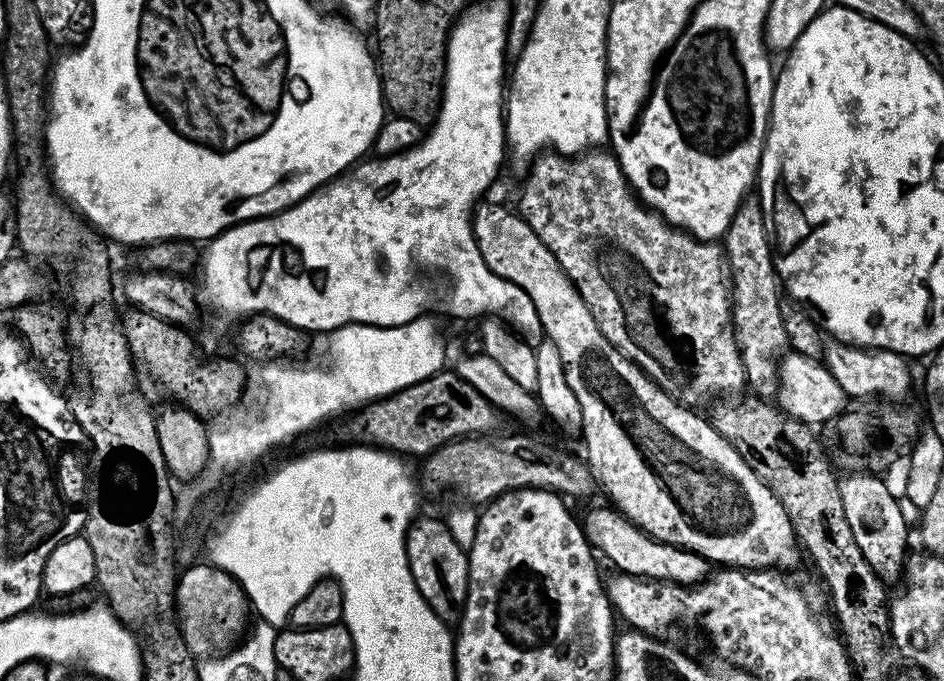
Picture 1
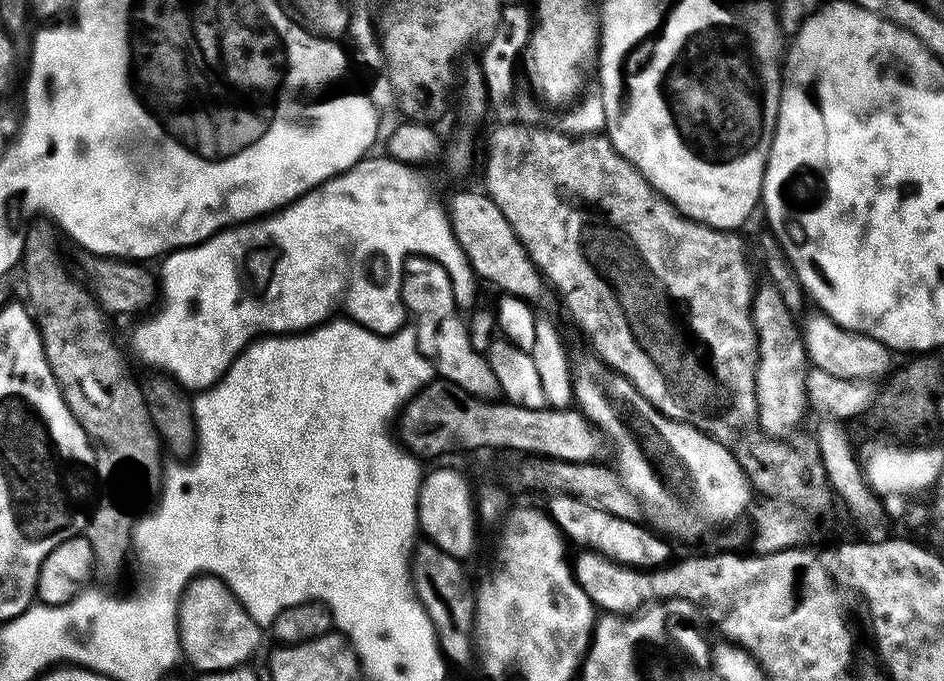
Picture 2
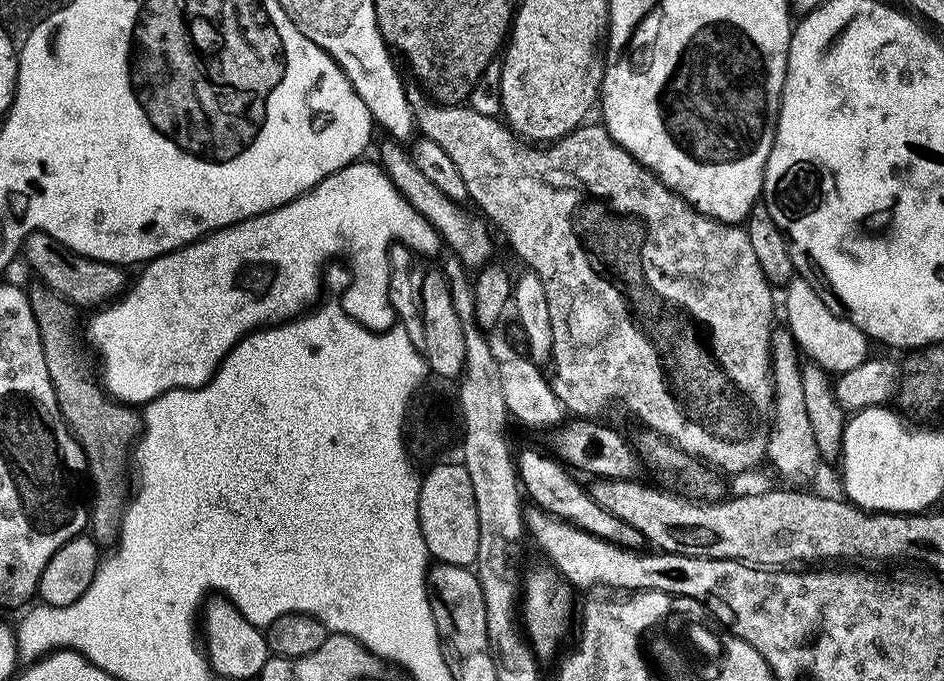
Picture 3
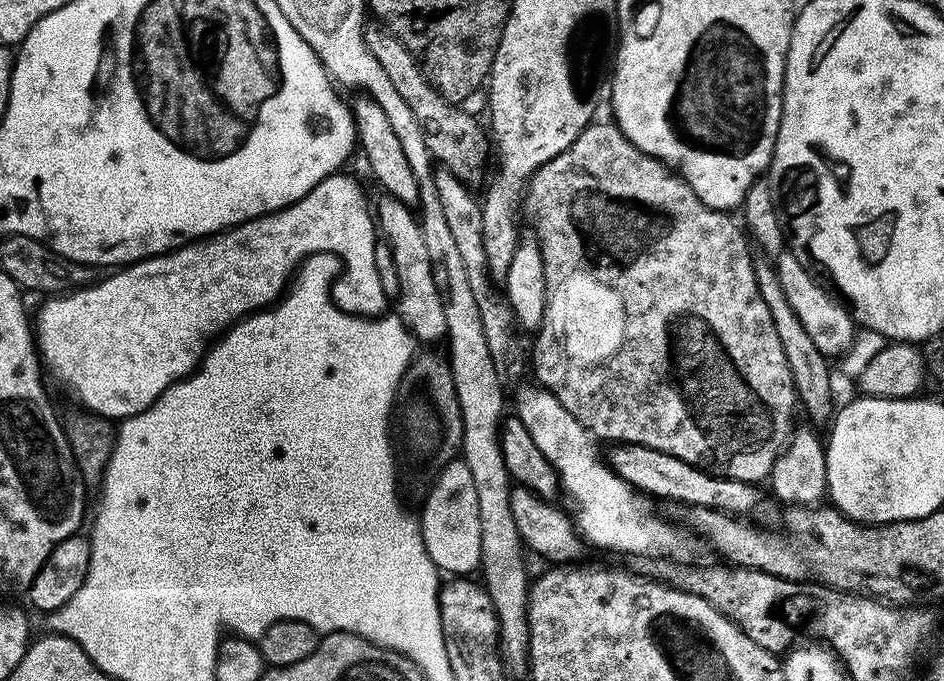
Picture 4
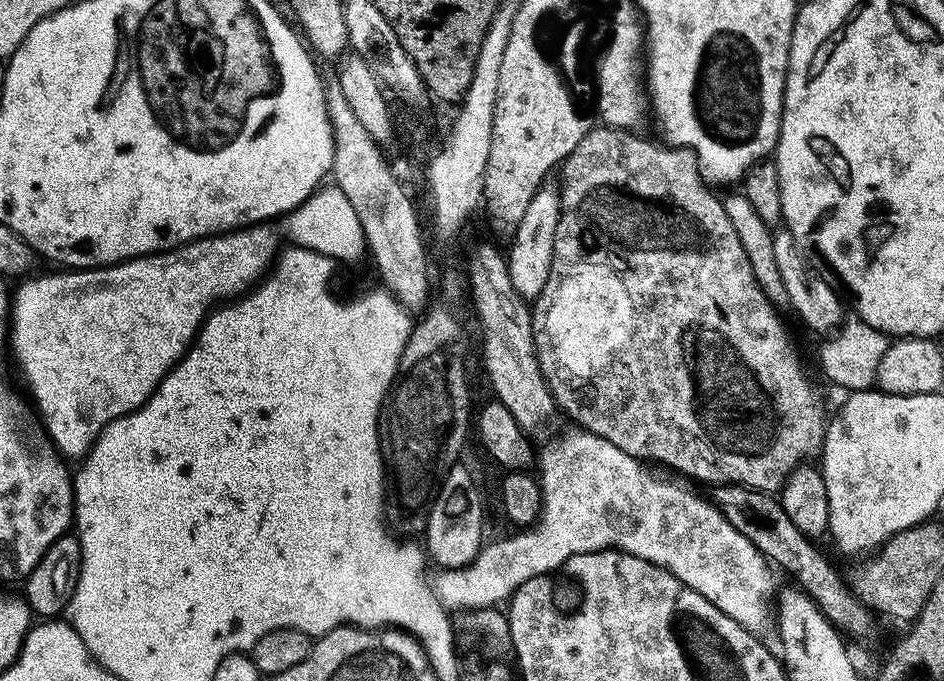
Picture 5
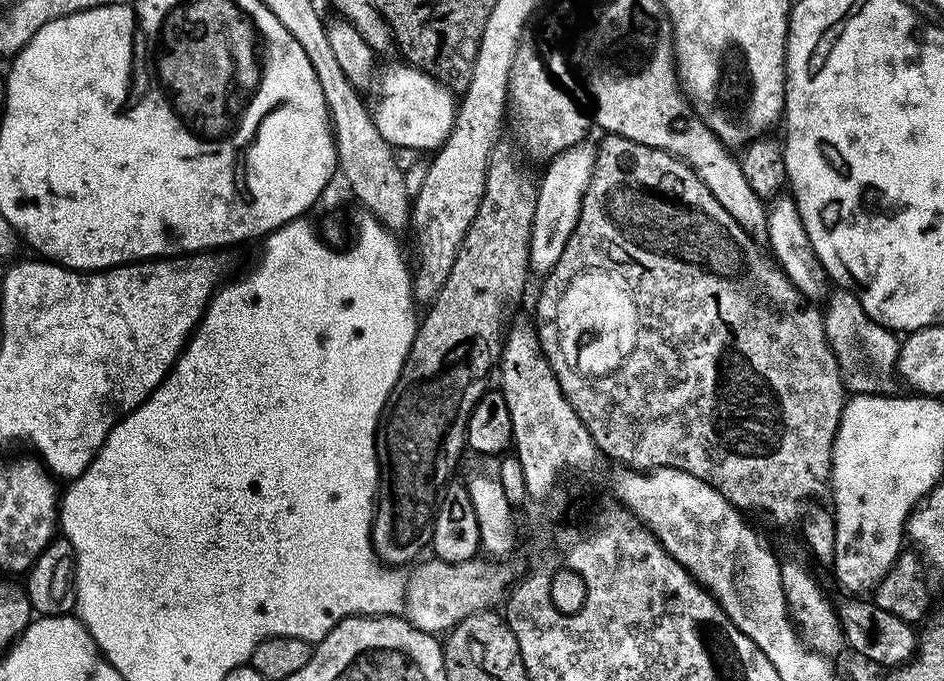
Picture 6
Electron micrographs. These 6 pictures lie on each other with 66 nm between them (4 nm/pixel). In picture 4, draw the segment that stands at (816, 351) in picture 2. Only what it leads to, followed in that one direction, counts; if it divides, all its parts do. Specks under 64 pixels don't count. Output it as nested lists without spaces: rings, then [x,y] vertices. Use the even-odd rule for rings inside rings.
[[[785,254],[779,257],[775,265],[778,278],[782,282],[782,290],[786,294],[786,302],[790,302],[794,314],[798,314],[798,319],[806,329],[806,334],[810,334],[814,346],[818,346],[820,353],[829,358],[842,355],[851,346],[856,332],[858,333],[858,325],[852,319],[852,313],[808,273],[796,256]]]

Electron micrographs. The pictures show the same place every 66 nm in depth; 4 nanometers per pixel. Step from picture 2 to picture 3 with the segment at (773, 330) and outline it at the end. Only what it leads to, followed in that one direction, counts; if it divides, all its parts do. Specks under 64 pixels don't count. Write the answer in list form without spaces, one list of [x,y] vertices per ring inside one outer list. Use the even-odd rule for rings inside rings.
[[[775,329],[772,333],[773,423],[765,455],[792,486],[809,485],[806,483],[815,478],[818,466],[822,464],[810,418],[807,417],[800,365],[800,352],[792,335],[787,329]]]

